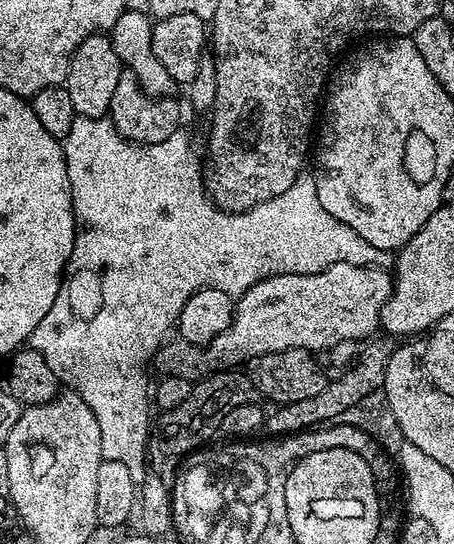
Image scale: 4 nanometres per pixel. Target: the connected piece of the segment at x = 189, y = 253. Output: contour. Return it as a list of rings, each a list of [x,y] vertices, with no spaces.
[[[77,116],[74,124],[70,124],[70,132],[62,140],[64,148],[64,159],[66,160],[66,172],[72,189],[72,211],[76,213],[76,239],[68,266],[64,270],[64,278],[60,282],[60,291],[54,300],[54,308],[42,316],[38,328],[34,328],[30,339],[31,349],[46,360],[50,372],[63,384],[71,393],[77,394],[94,412],[94,420],[98,420],[98,429],[102,435],[102,459],[114,460],[117,464],[123,464],[130,476],[134,476],[136,483],[143,483],[146,477],[144,461],[148,458],[148,434],[150,438],[150,422],[148,426],[148,406],[150,410],[150,382],[144,375],[144,365],[153,361],[154,355],[161,346],[165,345],[168,333],[173,333],[174,327],[179,323],[182,304],[195,292],[195,290],[217,290],[226,292],[228,297],[236,300],[240,295],[245,294],[254,284],[266,280],[270,276],[279,274],[317,274],[320,270],[326,269],[339,262],[346,264],[358,264],[359,266],[379,266],[388,268],[393,265],[394,258],[387,250],[374,248],[374,244],[366,244],[354,228],[342,224],[330,212],[322,208],[318,200],[318,188],[316,177],[310,172],[302,172],[290,184],[282,196],[274,196],[274,200],[259,202],[254,208],[244,210],[240,214],[229,214],[227,210],[220,210],[216,203],[211,201],[204,188],[204,175],[201,170],[202,162],[196,159],[196,152],[188,140],[187,129],[181,128],[174,132],[174,136],[166,136],[162,144],[150,144],[149,146],[137,146],[134,142],[128,142],[117,132],[112,123],[111,117],[102,118],[81,118]]]

